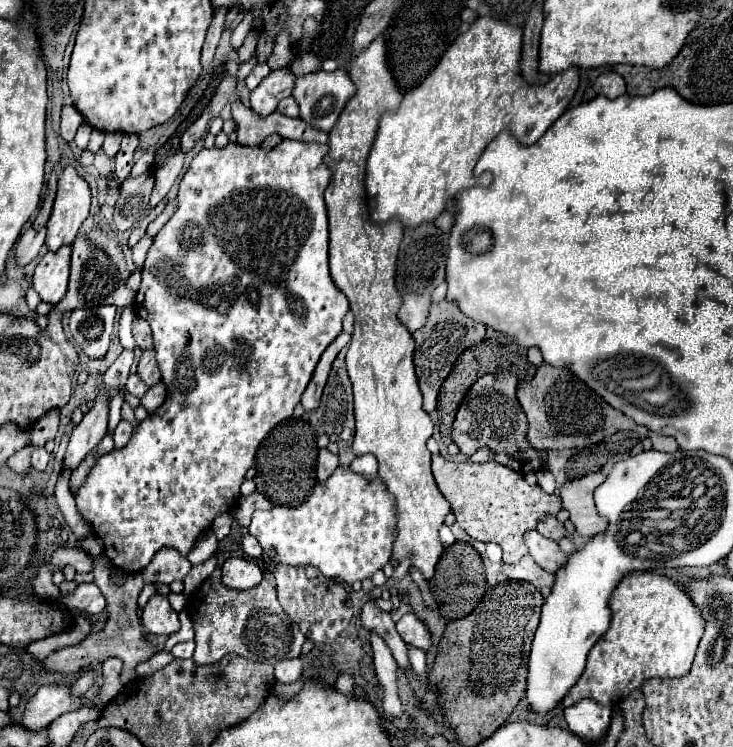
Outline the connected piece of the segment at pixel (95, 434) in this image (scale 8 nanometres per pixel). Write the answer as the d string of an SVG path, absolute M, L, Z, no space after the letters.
M99 396L93 408L89 408L89 412L83 416L83 420L75 426L71 434L69 448L63 460L63 470L73 472L83 462L83 458L103 440L103 436L107 434L107 414L107 398Z

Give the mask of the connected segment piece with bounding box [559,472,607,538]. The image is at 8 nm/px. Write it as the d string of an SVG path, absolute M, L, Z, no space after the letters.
M601 472L585 474L577 480L567 480L559 492L563 510L569 512L569 520L575 524L577 534L585 538L591 538L591 534L607 526L603 518L599 518L595 504L593 504L593 490L595 486L599 486L599 482L603 482L603 478L605 474Z

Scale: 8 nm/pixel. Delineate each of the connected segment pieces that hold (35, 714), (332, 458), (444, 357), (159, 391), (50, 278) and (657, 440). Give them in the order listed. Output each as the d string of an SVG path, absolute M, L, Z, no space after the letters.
M47 684L37 690L29 700L21 724L29 730L39 730L49 726L59 714L67 710L79 710L85 706L83 696L73 696L69 684Z
M327 448L319 450L319 464L317 464L317 478L319 482L325 482L337 468L337 454L329 452Z
M441 300L431 306L427 324L421 330L417 330L413 334L413 338L417 342L413 362L415 362L415 372L417 372L417 380L419 380L421 394L423 394L423 410L433 412L439 388L441 388L443 380L447 378L447 374L451 372L457 356L463 350L467 350L469 346L473 346L485 338L485 324L475 322L473 318L465 316L455 302Z
M159 382L159 384L155 384L155 386L151 386L147 390L147 394L141 398L141 406L151 414L151 412L155 412L155 410L161 408L161 404L165 402L165 396L167 396L165 384Z
M61 246L57 252L47 252L37 264L33 276L33 288L37 290L43 302L55 306L67 294L69 260L71 260L71 248Z
M649 432L649 438L653 442L653 448L659 450L659 452L675 452L675 450L679 450L673 436L663 436L663 434L657 434L657 432Z

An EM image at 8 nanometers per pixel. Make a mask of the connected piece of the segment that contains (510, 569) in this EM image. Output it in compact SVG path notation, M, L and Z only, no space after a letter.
M531 556L521 558L517 564L503 564L503 574L511 580L525 580L535 584L535 588L551 586L553 584L553 574L541 570Z

